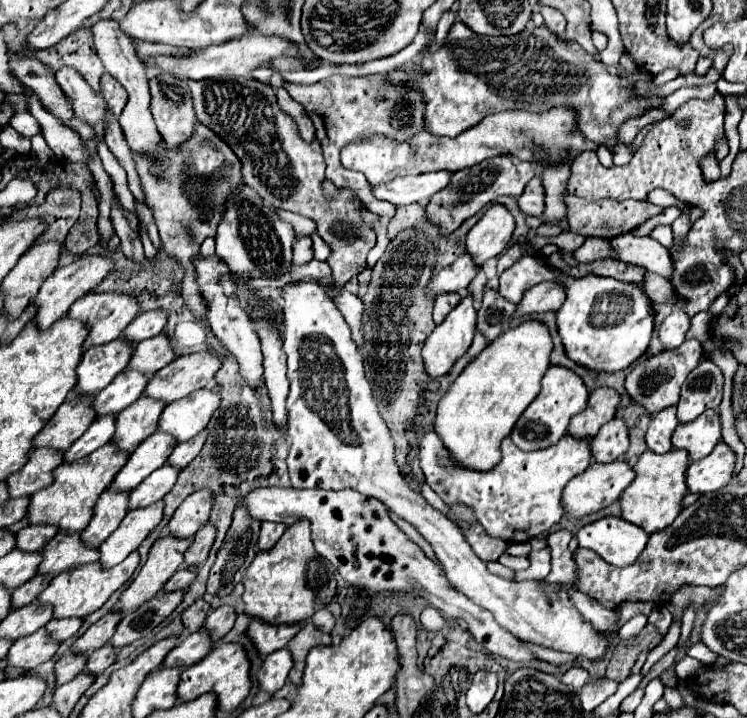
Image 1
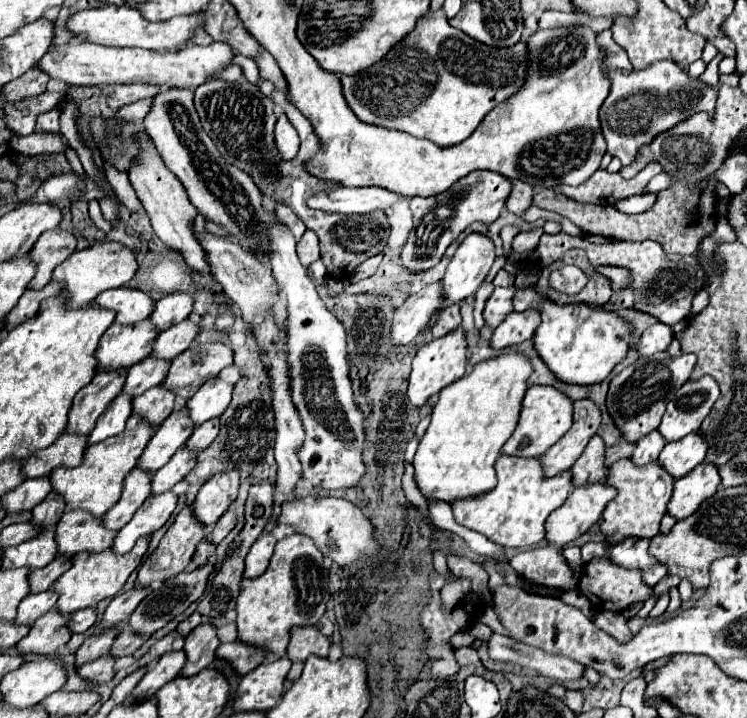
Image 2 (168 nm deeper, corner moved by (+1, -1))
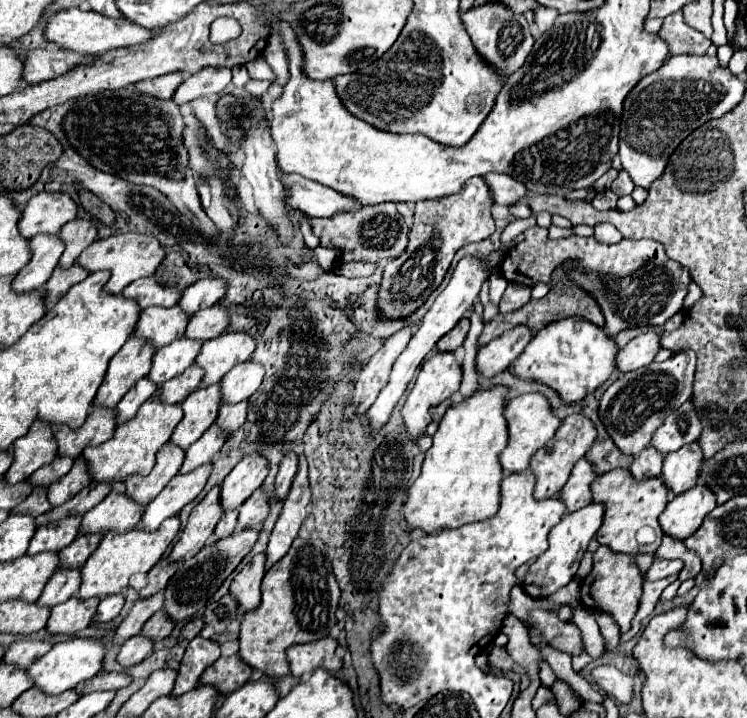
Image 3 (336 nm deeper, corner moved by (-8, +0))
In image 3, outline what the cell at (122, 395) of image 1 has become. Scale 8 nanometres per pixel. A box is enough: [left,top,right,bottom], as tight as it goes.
[147,338,201,386]

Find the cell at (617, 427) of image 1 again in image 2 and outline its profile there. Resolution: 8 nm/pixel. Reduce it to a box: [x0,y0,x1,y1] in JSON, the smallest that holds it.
[570,435,606,487]

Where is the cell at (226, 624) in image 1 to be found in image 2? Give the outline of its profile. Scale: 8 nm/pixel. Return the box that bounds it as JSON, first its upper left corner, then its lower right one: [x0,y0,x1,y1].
[178,623,220,677]

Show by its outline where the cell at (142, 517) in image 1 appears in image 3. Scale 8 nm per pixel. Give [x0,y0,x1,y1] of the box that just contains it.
[139,464,211,532]

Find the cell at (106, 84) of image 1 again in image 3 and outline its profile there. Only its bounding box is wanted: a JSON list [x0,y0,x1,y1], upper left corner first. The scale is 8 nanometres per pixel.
[135,72,183,100]

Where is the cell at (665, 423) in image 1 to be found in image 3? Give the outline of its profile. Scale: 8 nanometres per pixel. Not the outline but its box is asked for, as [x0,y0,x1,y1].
[631,446,663,478]

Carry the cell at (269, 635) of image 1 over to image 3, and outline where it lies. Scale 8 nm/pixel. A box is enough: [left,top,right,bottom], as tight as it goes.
[201,654,253,694]

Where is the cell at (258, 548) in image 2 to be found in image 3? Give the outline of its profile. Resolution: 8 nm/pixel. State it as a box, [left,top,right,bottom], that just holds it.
[229,552,267,612]

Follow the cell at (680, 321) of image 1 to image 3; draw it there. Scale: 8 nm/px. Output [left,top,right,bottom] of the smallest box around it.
[617,330,659,372]

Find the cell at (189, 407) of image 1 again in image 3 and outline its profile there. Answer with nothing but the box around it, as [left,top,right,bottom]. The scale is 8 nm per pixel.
[219,362,265,406]

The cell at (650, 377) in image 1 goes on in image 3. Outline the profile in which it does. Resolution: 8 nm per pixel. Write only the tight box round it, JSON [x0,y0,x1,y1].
[599,352,695,456]

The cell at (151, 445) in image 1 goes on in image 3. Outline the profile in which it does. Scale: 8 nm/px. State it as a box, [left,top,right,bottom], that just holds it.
[169,384,219,450]

